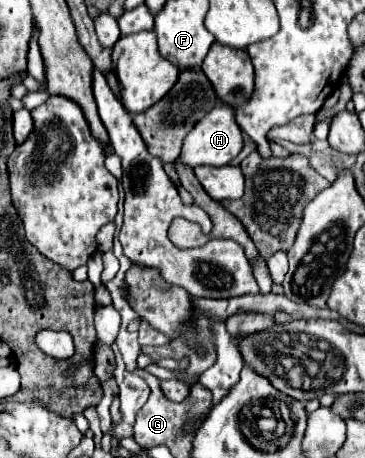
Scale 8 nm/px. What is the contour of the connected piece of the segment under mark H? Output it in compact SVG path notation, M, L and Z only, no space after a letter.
M217 105L185 137L179 159L181 159L183 165L187 165L191 169L201 167L201 165L207 165L207 167L223 167L223 165L229 165L239 155L241 149L243 149L243 137L241 137L239 125L235 121L233 109L227 109L227 105Z

